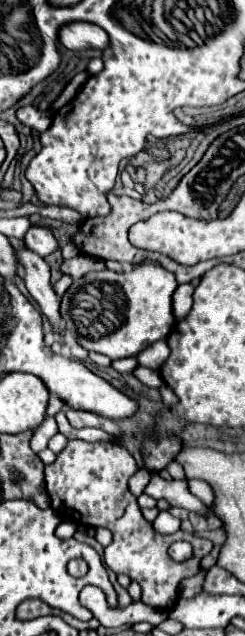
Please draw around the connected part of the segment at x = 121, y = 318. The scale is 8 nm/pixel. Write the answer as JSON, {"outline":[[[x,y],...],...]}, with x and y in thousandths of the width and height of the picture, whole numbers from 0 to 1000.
{"outline":[[[571,414],[522,429],[367,426],[310,439],[253,464],[245,495],[278,527],[343,549],[441,558],[449,564],[547,561],[588,546],[702,524],[702,461],[718,451],[710,432],[645,414]]]}

